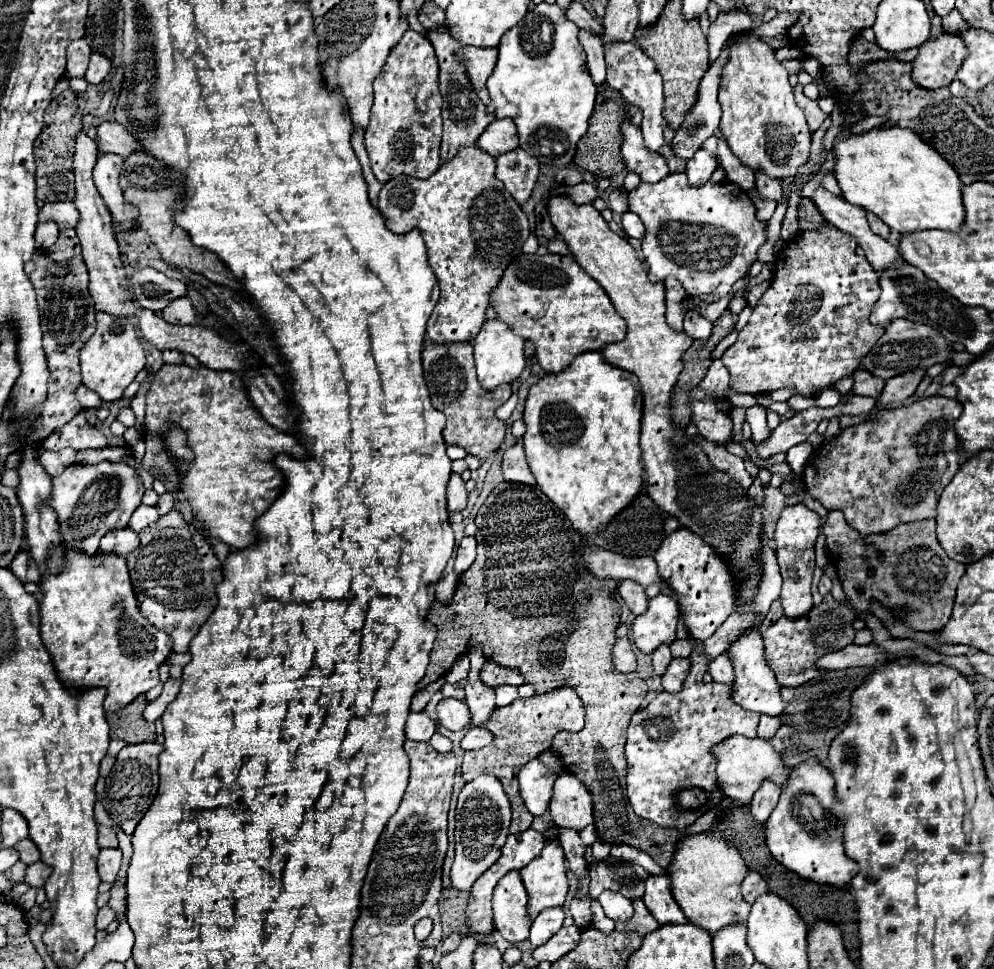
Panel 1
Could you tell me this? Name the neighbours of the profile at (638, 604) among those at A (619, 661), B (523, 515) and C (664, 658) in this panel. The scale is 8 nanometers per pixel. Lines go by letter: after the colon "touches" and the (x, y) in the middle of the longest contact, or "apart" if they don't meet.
A: apart
B: touches (617, 590)
C: apart

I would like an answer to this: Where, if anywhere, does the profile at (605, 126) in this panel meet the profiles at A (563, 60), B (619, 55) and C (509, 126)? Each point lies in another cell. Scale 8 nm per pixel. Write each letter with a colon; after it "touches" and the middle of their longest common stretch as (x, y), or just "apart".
A: touches (588, 124)
B: touches (615, 90)
C: apart

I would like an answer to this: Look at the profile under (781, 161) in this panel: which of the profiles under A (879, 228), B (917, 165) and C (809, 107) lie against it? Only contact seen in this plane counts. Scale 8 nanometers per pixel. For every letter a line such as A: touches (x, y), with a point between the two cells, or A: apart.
A: apart
B: apart
C: touches (801, 109)

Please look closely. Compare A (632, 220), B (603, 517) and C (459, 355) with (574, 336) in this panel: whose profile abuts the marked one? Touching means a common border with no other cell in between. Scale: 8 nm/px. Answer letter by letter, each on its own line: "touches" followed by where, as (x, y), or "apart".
A: apart
B: touches (571, 361)
C: apart

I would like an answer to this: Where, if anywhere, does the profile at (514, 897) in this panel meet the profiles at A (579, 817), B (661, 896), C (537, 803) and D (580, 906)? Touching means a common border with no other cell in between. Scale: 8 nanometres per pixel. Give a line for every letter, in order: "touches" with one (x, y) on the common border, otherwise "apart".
A: apart
B: apart
C: apart
D: apart

